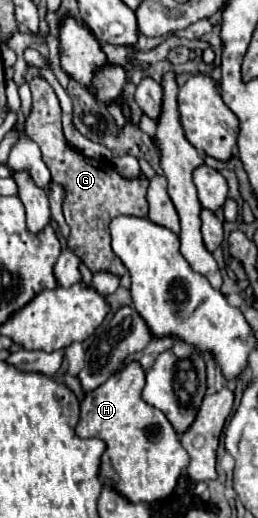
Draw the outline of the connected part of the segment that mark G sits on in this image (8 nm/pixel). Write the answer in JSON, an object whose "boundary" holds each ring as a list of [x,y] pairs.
{"boundary":[[[43,76],[31,78],[31,112],[25,120],[25,132],[27,136],[37,142],[43,154],[43,162],[51,170],[51,178],[57,184],[63,184],[67,196],[63,202],[65,220],[69,224],[69,248],[83,260],[83,264],[95,274],[95,272],[111,272],[117,276],[127,274],[127,268],[123,262],[111,252],[111,234],[109,234],[109,222],[117,216],[147,216],[147,200],[145,192],[149,186],[149,180],[145,178],[123,178],[115,172],[111,162],[105,160],[93,160],[85,158],[83,154],[75,152],[61,130],[61,106],[55,96],[55,90]]]}

